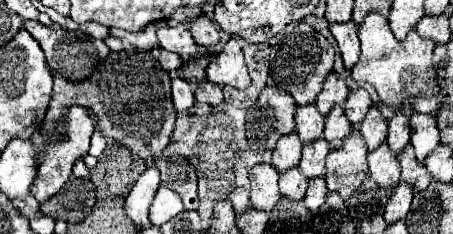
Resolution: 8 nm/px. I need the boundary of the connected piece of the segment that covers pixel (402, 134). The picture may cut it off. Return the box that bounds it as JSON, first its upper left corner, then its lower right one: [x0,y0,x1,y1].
[386,109,410,153]

